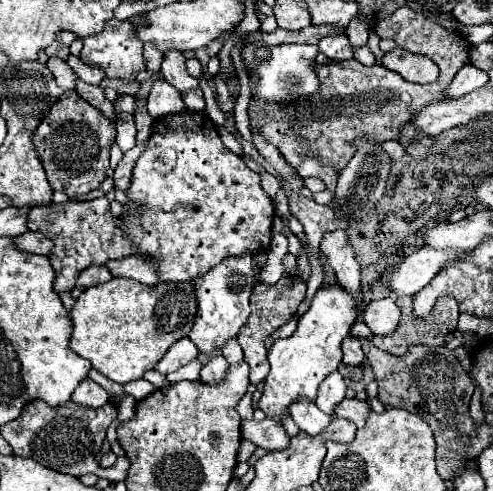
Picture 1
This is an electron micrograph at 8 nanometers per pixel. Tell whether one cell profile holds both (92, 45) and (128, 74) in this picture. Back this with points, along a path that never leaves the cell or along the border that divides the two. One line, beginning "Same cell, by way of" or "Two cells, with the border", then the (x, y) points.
Same cell, by way of (110, 40), (121, 54), (127, 67)

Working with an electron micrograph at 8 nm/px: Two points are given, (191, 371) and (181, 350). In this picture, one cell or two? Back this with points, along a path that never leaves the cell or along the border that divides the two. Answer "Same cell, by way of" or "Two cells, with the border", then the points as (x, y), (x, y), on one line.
Two cells, with the border (165, 375), (175, 372), (175, 370), (197, 359)

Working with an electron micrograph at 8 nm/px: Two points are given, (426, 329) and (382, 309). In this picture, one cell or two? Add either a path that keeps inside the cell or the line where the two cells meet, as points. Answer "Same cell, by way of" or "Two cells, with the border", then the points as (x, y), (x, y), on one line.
Two cells, with the border (374, 336), (388, 336), (393, 334), (393, 332), (397, 331), (402, 316), (402, 312), (401, 309), (398, 307), (395, 298)

